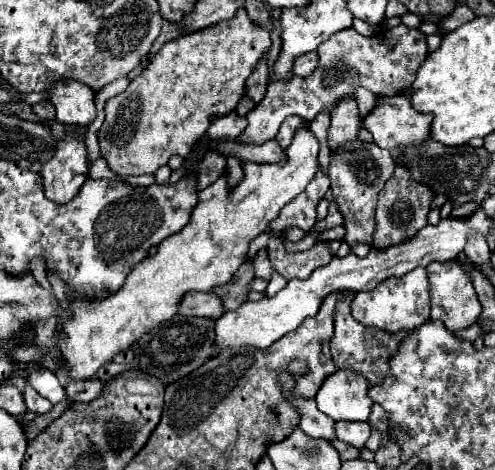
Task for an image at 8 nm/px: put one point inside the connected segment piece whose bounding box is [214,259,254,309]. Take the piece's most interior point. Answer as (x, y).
(233, 294)

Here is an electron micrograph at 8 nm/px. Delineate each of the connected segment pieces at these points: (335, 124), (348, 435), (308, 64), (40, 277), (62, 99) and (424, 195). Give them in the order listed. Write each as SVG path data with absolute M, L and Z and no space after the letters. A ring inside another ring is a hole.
M342 99L336 107L336 111L330 117L330 129L328 129L328 147L334 153L340 147L346 147L358 137L360 121L358 121L358 107L354 99Z
M360 421L360 423L334 423L334 431L336 431L336 437L352 447L358 447L362 449L364 443L368 441L370 437L370 425L366 421Z
M310 51L310 53L304 53L304 55L296 57L296 63L294 63L292 71L298 77L308 77L316 69L316 63L318 63L318 53Z
M36 257L29 263L29 269L36 281L38 281L45 289L51 289L51 285L46 277L45 261L42 257Z
M60 81L50 89L50 101L56 103L56 119L64 125L88 127L96 119L94 93L78 81Z
M396 165L396 171L386 181L384 189L378 195L378 207L376 207L376 231L374 231L374 247L386 249L396 243L402 243L416 235L426 223L426 215L430 213L430 203L434 199L434 193L430 187L424 187L422 183L416 183L410 179L408 169L404 165Z

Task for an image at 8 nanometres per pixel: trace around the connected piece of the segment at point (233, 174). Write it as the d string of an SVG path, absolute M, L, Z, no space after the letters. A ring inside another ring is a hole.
M230 157L228 159L228 179L230 179L230 183L234 185L234 183L238 183L240 179L242 179L242 161L240 159L236 159L236 157Z

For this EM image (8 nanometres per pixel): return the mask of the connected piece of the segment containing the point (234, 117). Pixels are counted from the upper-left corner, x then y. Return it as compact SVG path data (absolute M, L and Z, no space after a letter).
M236 111L228 115L218 115L208 127L210 139L236 139L246 129L246 117L240 117Z

